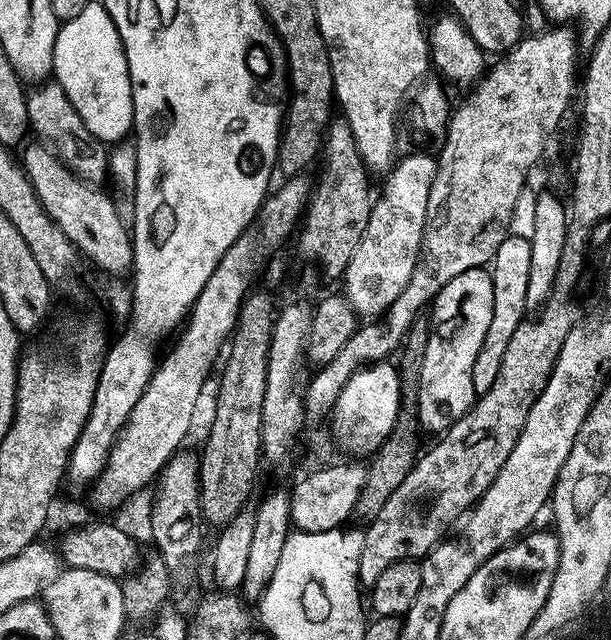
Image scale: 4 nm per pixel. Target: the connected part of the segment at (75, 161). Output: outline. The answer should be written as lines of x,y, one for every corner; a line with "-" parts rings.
45,80
39,84
33,85
26,94
28,100
28,124
34,131
36,130
37,139
43,140
51,148
54,153
70,167
75,174
82,180
93,184
103,183
103,178
109,177
108,172
108,156
110,153
109,147
105,143
100,142
95,138
94,133
86,128
86,124
82,122
81,116
78,114
78,109
70,102
69,96
55,80

